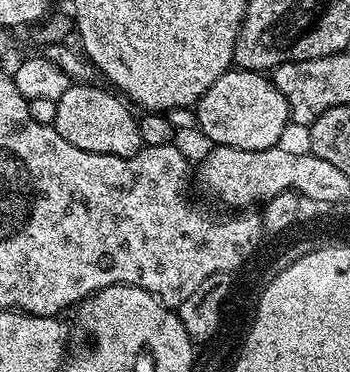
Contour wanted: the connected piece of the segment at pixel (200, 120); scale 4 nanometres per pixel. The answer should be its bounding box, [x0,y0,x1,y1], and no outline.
[195,69,290,151]

